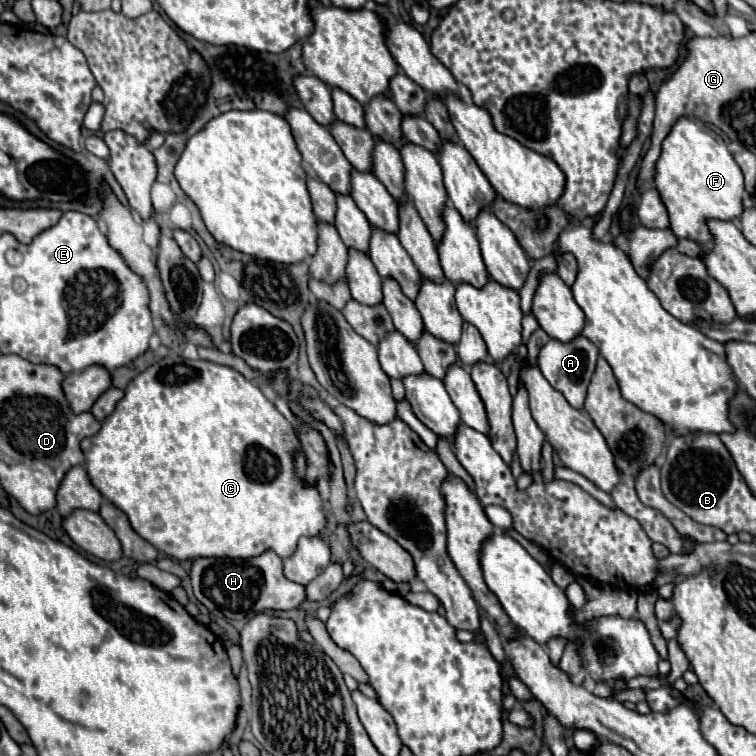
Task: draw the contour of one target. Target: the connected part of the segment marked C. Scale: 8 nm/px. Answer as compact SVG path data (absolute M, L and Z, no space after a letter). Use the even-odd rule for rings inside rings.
M178 355L164 357L160 363L148 367L146 371L142 371L138 377L134 377L130 381L124 399L116 405L116 411L108 419L104 419L102 429L94 437L82 440L80 446L86 458L90 481L94 483L94 487L108 501L112 501L118 509L122 509L128 515L130 525L134 527L134 531L140 537L150 541L158 551L164 551L166 555L180 559L180 561L182 559L198 559L198 557L250 559L250 557L262 555L268 549L276 551L282 559L286 559L288 555L292 555L296 551L296 543L300 537L304 537L304 535L316 537L326 529L326 523L328 523L318 487L306 485L304 479L300 479L296 475L294 461L296 461L296 455L300 453L300 439L298 439L292 423L276 409L276 405L272 401L268 401L264 397L264 393L254 383L250 383L238 371L234 371L232 367L226 367L226 365L218 365L218 363L202 361L202 359L190 361L190 359L184 359Z

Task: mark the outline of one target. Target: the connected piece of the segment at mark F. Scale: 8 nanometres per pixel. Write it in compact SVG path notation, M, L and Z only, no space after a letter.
M682 117L678 123L674 123L672 131L668 133L668 137L662 143L662 155L656 163L654 183L656 183L656 189L660 191L662 201L668 209L670 229L674 231L674 235L678 239L692 239L692 241L702 243L702 245L712 243L714 239L712 239L712 233L708 229L708 221L710 219L734 221L734 219L740 219L740 215L744 211L744 205L742 205L744 175L740 171L740 165L736 163L734 155L728 151L728 145L724 143L724 139L698 119Z

